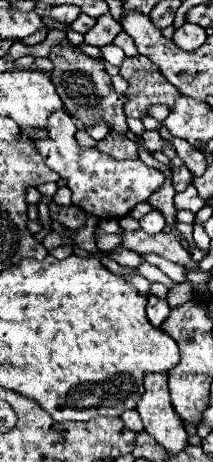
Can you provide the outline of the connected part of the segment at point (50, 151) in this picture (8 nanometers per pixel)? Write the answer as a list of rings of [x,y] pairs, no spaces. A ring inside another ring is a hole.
[[[64,108],[50,116],[46,130],[50,140],[36,140],[36,148],[48,168],[58,172],[60,178],[68,180],[72,204],[88,214],[98,218],[124,218],[136,204],[146,202],[154,192],[158,192],[166,180],[164,172],[146,166],[142,160],[118,162],[98,152],[98,148],[80,148],[76,142],[74,122]]]

